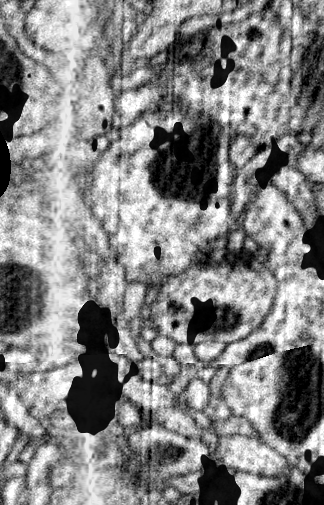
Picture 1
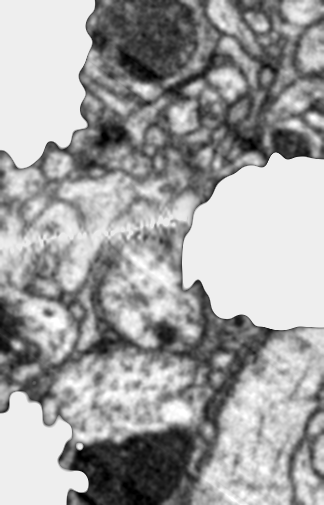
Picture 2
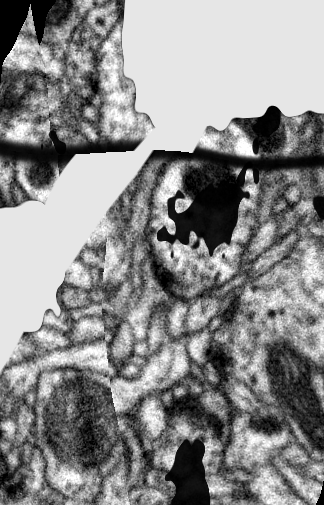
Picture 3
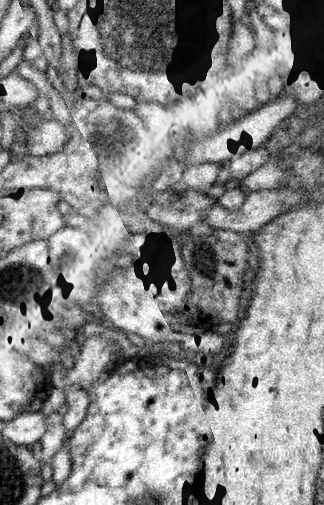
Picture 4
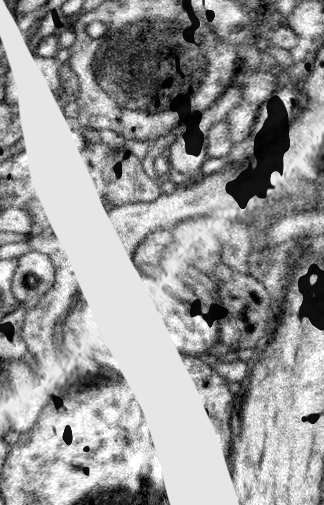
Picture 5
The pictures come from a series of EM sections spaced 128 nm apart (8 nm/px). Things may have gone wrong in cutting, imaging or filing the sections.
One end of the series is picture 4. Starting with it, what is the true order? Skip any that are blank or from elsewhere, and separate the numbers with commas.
4, 5, 2, 3, 1

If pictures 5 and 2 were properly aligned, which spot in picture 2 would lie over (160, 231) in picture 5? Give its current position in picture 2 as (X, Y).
(144, 203)

